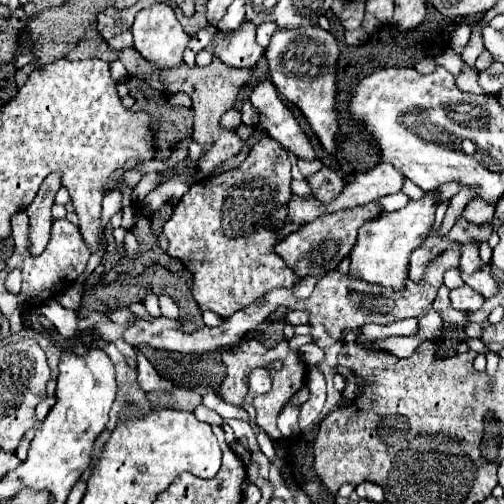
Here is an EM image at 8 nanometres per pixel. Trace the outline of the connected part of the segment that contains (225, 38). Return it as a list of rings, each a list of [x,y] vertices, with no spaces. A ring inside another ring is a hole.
[[[248,20],[242,22],[242,30],[236,32],[216,32],[214,54],[232,68],[254,68],[264,48],[254,38],[256,26]]]

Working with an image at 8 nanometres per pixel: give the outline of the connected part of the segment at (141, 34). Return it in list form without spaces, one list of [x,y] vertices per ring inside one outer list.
[[[158,2],[158,4],[152,4],[150,8],[140,10],[132,24],[132,34],[134,34],[134,48],[144,56],[144,60],[152,62],[158,70],[178,68],[180,64],[184,64],[182,54],[190,42],[190,36],[182,30],[174,10],[168,4]]]

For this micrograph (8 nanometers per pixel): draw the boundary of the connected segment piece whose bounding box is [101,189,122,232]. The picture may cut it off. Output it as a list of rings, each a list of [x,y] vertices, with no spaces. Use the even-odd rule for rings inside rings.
[[[115,189],[106,194],[102,201],[102,214],[101,214],[101,228],[104,232],[106,224],[110,218],[116,212],[119,212],[122,208],[122,192],[119,189]]]

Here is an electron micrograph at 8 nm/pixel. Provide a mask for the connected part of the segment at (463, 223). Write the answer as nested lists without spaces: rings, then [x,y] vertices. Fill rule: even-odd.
[[[458,218],[456,226],[454,226],[454,242],[456,242],[456,244],[466,244],[468,240],[478,240],[478,242],[482,242],[482,240],[488,240],[493,231],[492,221],[480,227],[474,226],[472,222],[468,222],[468,220],[464,220],[464,218]]]

